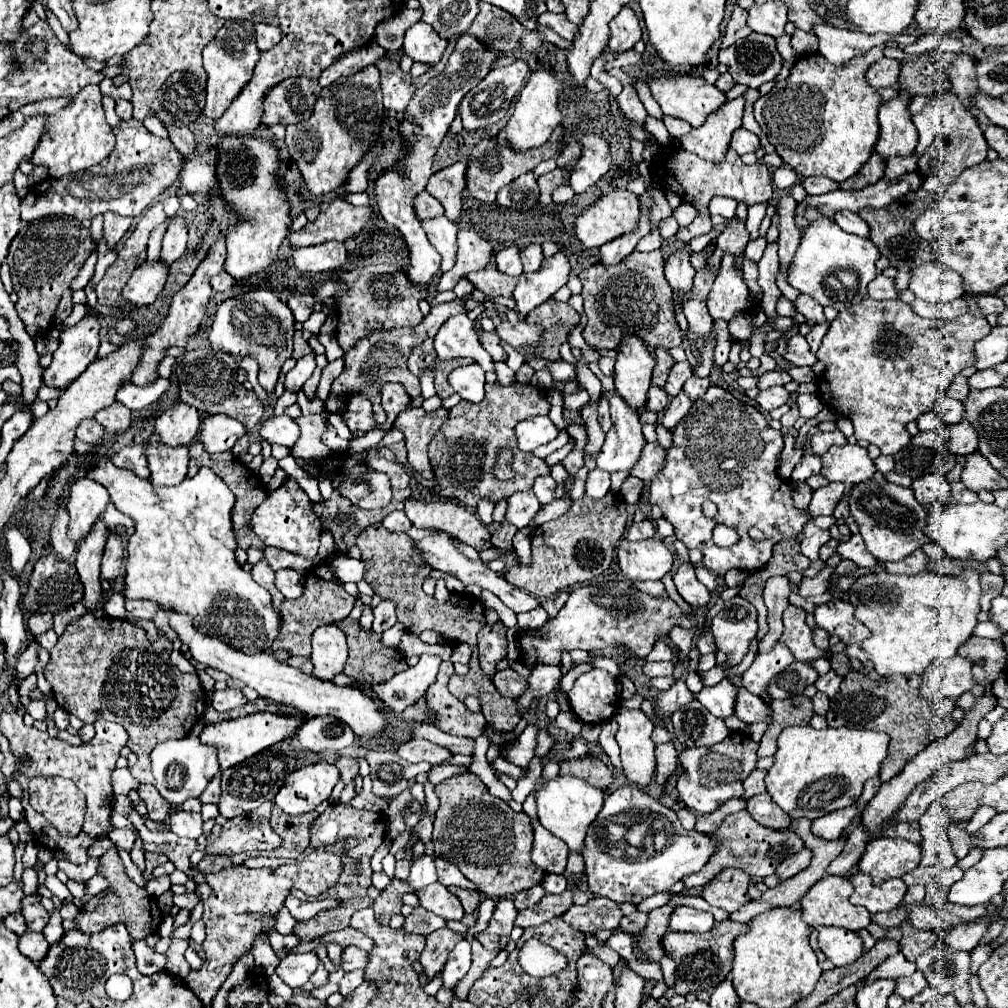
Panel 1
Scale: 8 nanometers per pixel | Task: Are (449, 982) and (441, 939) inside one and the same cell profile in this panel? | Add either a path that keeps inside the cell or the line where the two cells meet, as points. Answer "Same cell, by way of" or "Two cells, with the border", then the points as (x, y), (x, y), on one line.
Two cells, with the border (443, 971), (448, 956), (450, 955), (450, 952), (452, 952), (452, 950), (456, 947), (456, 944), (458, 944), (458, 942), (461, 942), (464, 939)

